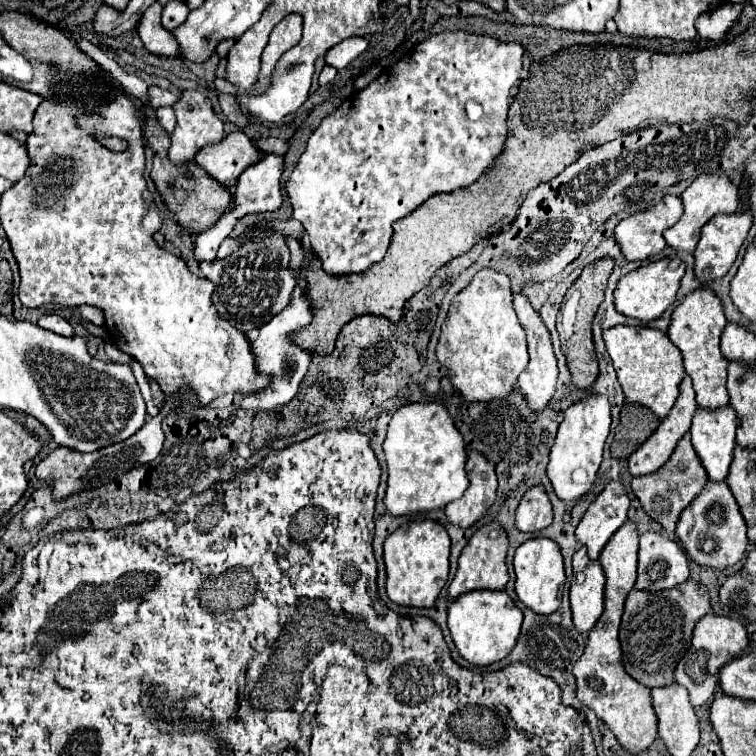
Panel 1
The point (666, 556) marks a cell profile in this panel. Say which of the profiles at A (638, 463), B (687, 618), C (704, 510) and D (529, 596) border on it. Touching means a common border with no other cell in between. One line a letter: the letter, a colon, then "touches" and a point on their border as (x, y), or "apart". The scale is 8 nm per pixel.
A: apart
B: touches (660, 589)
C: touches (681, 547)
D: apart

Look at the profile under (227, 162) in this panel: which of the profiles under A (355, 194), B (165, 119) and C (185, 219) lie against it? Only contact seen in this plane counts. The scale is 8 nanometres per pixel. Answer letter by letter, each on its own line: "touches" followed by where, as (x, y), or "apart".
A: apart
B: apart
C: touches (211, 176)

